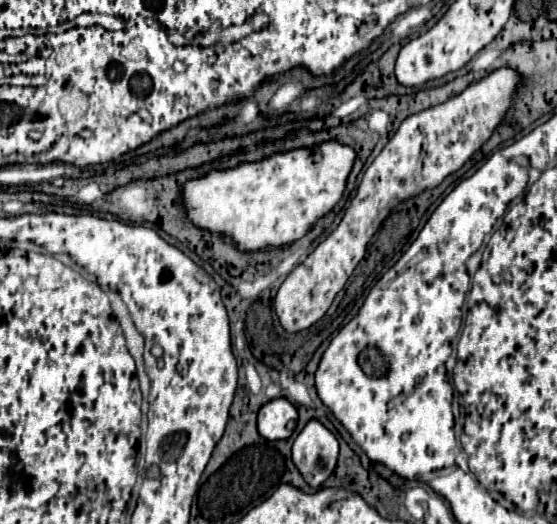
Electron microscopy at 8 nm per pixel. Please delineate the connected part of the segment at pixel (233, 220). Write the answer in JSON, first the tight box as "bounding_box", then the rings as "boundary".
{"bounding_box":[182,142,356,250],"boundary":[[[324,142],[314,150],[302,148],[286,154],[274,154],[262,162],[240,164],[236,170],[210,172],[208,176],[186,182],[182,190],[182,202],[188,210],[192,224],[208,228],[210,232],[228,234],[240,246],[240,250],[264,250],[264,246],[288,246],[290,242],[302,238],[318,218],[334,208],[340,200],[346,178],[352,170],[356,152],[350,146],[338,142]]]}

